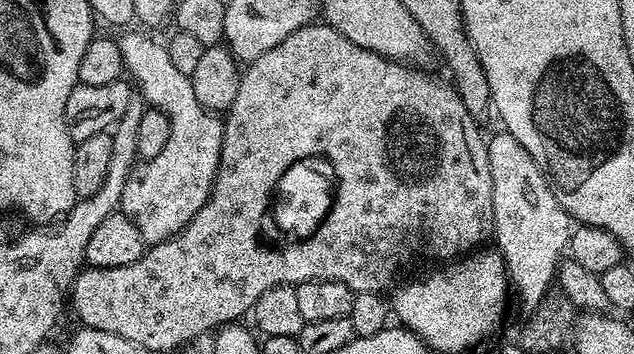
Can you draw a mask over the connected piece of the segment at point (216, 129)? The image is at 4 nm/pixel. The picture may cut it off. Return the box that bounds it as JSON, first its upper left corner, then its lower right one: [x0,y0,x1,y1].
[118,33,223,242]

